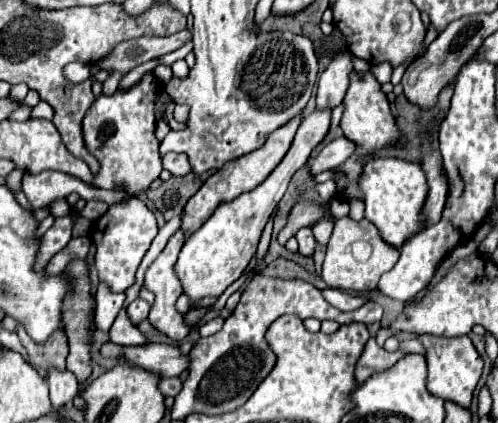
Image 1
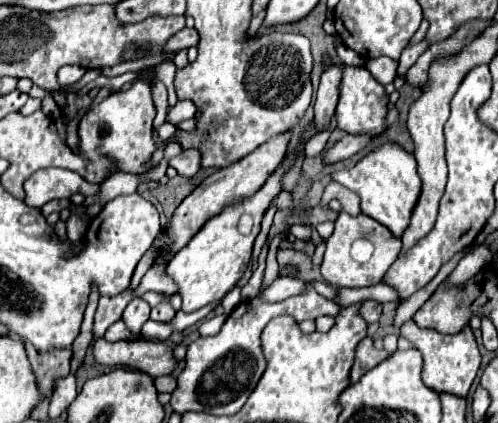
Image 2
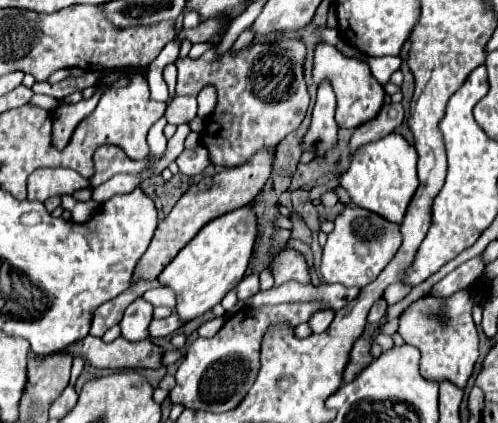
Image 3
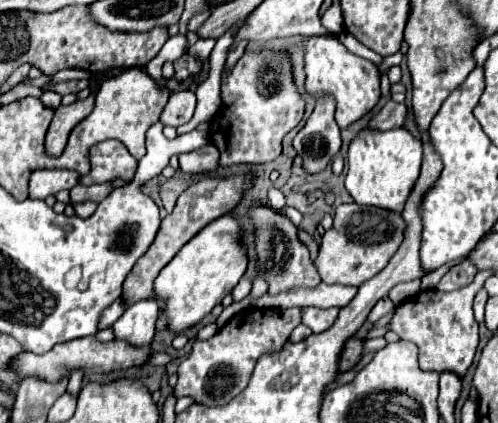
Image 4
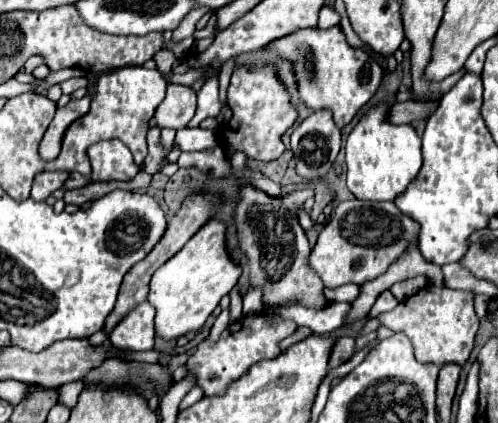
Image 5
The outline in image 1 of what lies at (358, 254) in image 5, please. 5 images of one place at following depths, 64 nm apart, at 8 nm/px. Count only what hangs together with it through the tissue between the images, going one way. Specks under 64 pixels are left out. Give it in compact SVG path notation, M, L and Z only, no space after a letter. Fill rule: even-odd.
M338 218L334 222L334 232L332 238L328 242L326 248L326 258L322 264L322 280L330 286L330 288L340 288L340 290L350 290L350 292L366 292L366 290L374 290L378 286L378 280L384 272L388 272L396 260L398 260L400 252L398 248L394 248L392 244L384 242L378 228L374 224L370 224L366 218L356 222L352 218ZM356 242L370 242L372 244L372 256L368 259L354 260L352 252L353 244Z

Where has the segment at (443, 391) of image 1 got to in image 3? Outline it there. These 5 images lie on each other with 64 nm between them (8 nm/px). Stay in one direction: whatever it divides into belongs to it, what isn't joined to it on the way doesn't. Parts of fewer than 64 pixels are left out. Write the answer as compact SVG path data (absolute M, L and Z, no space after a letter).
M464 288L454 292L448 298L422 296L412 302L402 314L398 324L398 334L404 342L416 346L422 352L420 374L428 380L452 380L460 388L466 386L466 380L472 374L472 368L478 360L478 330L472 320L474 288Z

